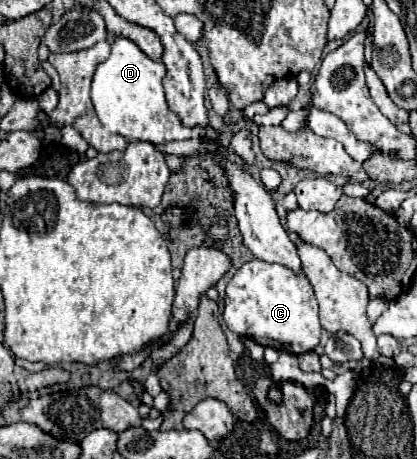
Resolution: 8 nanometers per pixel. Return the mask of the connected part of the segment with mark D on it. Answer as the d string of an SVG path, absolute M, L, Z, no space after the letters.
M116 38L110 56L98 64L92 80L92 102L100 122L114 134L128 138L128 142L166 144L170 140L186 140L198 136L218 138L218 132L208 128L184 128L174 112L168 110L164 100L162 78L166 68L162 62L148 58L132 40Z

